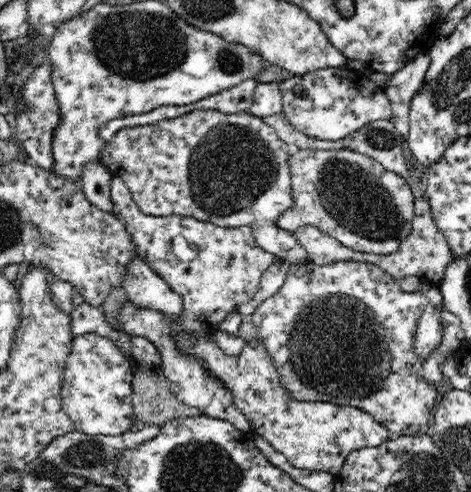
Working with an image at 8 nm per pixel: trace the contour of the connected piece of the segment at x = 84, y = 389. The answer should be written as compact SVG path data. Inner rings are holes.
M88 332L73 338L61 389L61 405L76 431L118 436L133 425L132 384L134 362L109 338Z

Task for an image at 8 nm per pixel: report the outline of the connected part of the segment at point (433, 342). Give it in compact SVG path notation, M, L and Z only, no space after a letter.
M429 302L418 319L413 340L414 353L418 354L418 357L422 360L426 360L434 350L437 350L438 344L441 344L442 340L440 310Z

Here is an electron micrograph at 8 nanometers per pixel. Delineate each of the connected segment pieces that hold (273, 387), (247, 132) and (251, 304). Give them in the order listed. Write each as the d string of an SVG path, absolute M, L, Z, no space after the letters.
M172 332L172 337L174 337L176 346L181 352L190 354L197 360L205 361L206 369L210 372L210 375L213 378L218 378L223 383L223 386L232 392L235 408L238 408L238 411L246 416L251 428L254 428L274 449L286 456L290 464L296 468L329 472L334 475L342 468L344 460L346 460L346 456L350 452L359 448L378 446L391 437L386 427L378 423L370 414L359 410L359 408L333 405L328 402L296 400L282 387L279 373L272 365L272 360L260 339L246 342L242 354L234 357L226 355L220 350L214 335L194 339L187 332L182 332L182 334Z
M193 110L178 118L161 120L156 124L146 126L135 126L123 128L116 131L116 134L106 142L106 148L100 155L99 161L111 172L113 177L120 177L126 186L130 189L132 198L140 207L140 210L147 215L152 216L186 216L194 217L202 222L212 223L219 227L238 228L246 227L252 224L254 220L268 220L268 222L276 222L282 212L290 210L294 206L292 199L292 185L290 175L290 167L288 164L284 166L284 162L280 162L276 158L276 154L266 146L266 142L260 138L260 128L266 128L266 123L260 117L250 115L248 112L236 114L224 114L215 110Z
M281 260L269 266L264 271L254 296L244 302L244 304L238 304L236 310L239 313L253 313L259 304L262 304L264 300L270 298L275 292L278 292L278 289L284 284L290 265L290 262Z

